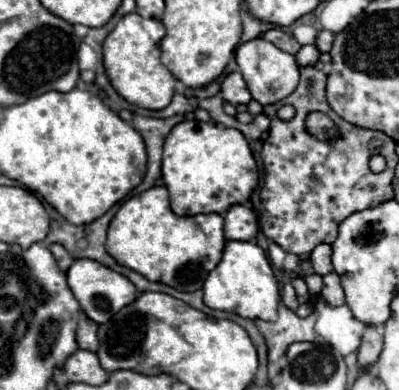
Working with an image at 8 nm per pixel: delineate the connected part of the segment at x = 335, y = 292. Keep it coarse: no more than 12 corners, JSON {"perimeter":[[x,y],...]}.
{"perimeter":[[336,272],[324,276],[322,298],[332,306],[344,304]]}

